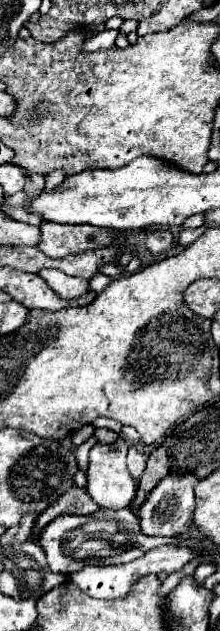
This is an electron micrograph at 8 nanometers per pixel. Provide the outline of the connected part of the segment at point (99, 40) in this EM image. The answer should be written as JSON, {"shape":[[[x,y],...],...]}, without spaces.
{"shape":[[[102,30],[94,34],[92,38],[84,40],[82,52],[96,52],[96,50],[108,50],[114,46],[114,40],[118,36],[118,30]]]}

